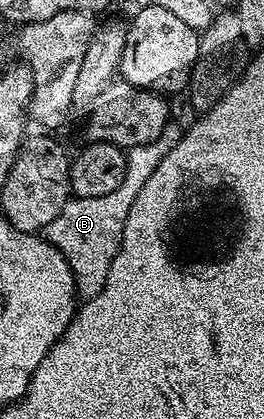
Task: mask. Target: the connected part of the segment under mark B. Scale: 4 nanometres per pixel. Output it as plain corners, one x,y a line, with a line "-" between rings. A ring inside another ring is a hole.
170,122
163,134
159,134
159,138
143,146
128,149
127,174
119,185
119,190
113,191
112,194
103,194
103,198
68,199
58,217
43,229
44,239
55,245
63,258
67,258
77,283
77,295
82,301
95,298
101,293
103,286
107,286
107,270
111,270
111,262
115,262
131,202
139,198
139,190
143,190
147,178
155,174
155,166
159,166
159,162
167,158
169,151
181,141
182,135
182,125

